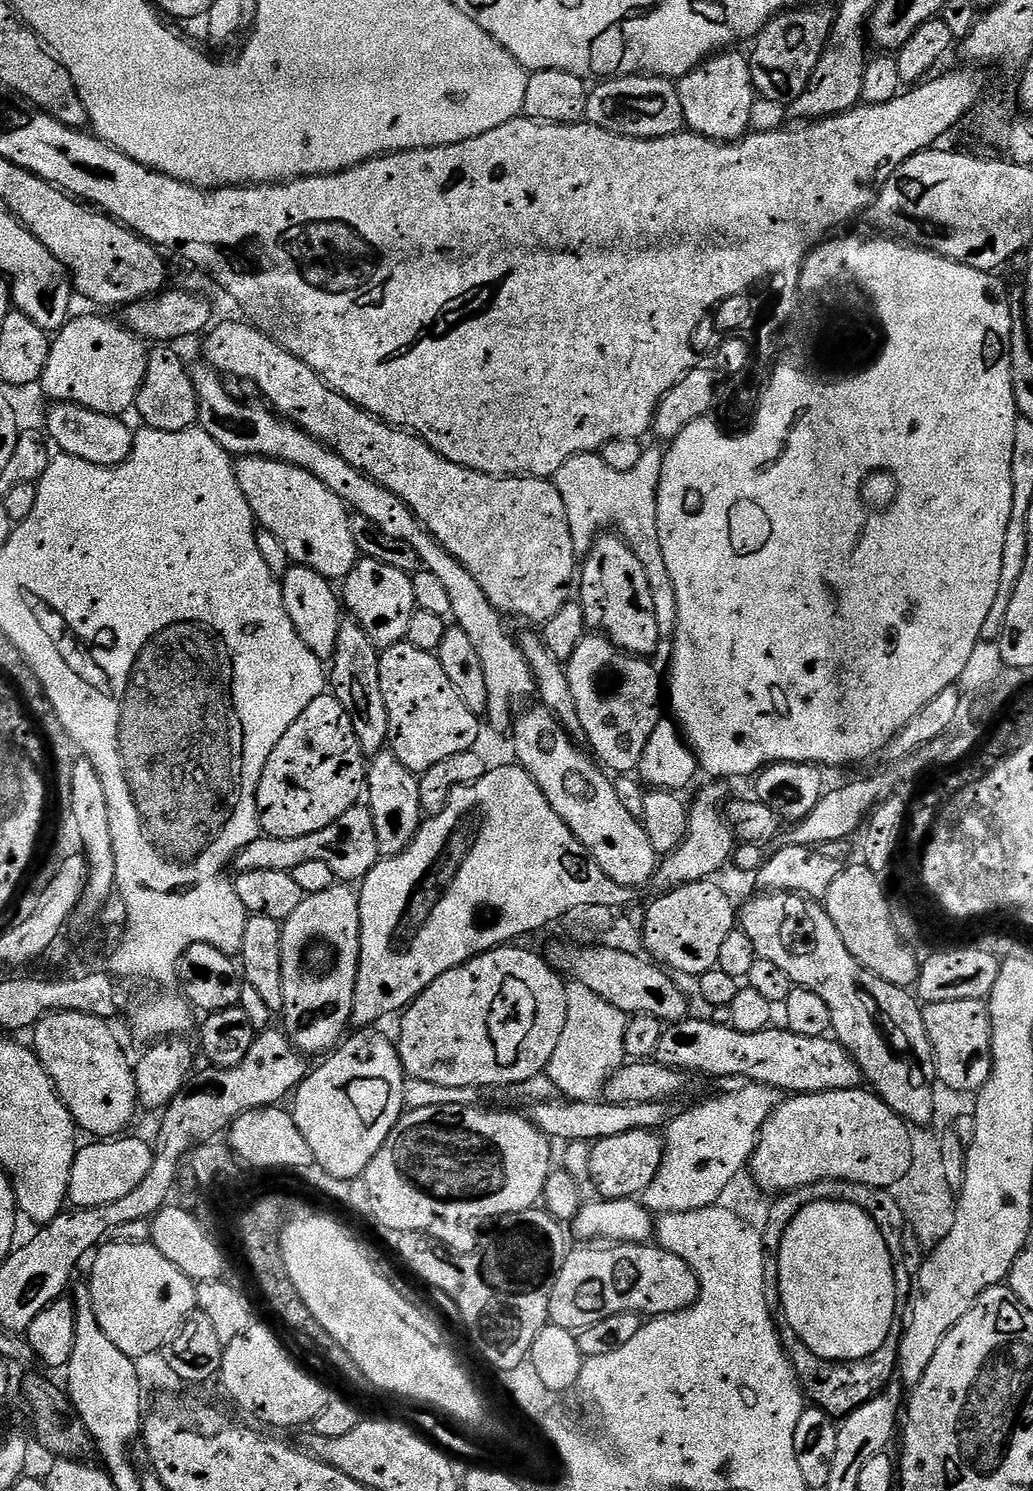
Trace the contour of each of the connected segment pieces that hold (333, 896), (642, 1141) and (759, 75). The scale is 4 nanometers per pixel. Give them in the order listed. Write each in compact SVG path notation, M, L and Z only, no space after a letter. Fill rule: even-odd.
M337 886L322 894L305 896L298 910L282 924L282 1028L295 1048L305 1054L331 1053L341 1043L344 1027L349 1027L352 1018L354 986L360 965L360 898L348 888L351 887Z
M630 1130L626 1134L614 1134L614 1138L597 1140L591 1145L592 1153L588 1169L597 1193L605 1200L630 1200L647 1193L660 1175L662 1144L656 1141L657 1133L646 1130Z
M793 8L772 17L751 45L750 63L752 65L752 85L761 101L773 100L776 104L791 106L806 90L818 58L828 41L828 31L832 29L831 11L824 8Z

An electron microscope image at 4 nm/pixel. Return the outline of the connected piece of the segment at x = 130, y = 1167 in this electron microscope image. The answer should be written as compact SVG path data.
M108 1138L103 1142L88 1142L79 1149L70 1170L68 1199L73 1209L106 1206L106 1202L118 1202L138 1190L142 1178L150 1174L154 1155L151 1143L144 1140L124 1140L128 1138Z

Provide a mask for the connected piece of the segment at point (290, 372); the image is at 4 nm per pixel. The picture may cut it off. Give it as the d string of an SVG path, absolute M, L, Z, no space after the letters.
M217 323L207 333L209 336L204 344L203 359L221 377L233 376L236 380L253 384L265 396L263 399L270 405L273 413L279 414L285 420L291 420L306 434L346 458L350 466L354 466L359 472L365 472L371 480L376 480L386 490L398 494L398 498L402 498L402 502L410 506L410 510L421 520L430 535L450 555L458 558L458 562L462 562L462 566L466 566L470 574L474 574L474 579L478 581L478 586L482 586L486 598L490 598L490 602L505 617L521 616L524 620L533 620L536 626L543 626L550 618L554 618L554 614L558 614L558 610L562 610L564 604L569 603L568 587L571 584L573 587L578 576L578 554L574 550L566 506L562 506L562 494L558 494L551 479L488 476L485 472L475 472L446 460L419 436L383 423L357 404L350 403L343 394L328 387L328 383L317 376L314 370L310 370L306 362L294 358L294 354L278 346L278 342L274 342L251 324L239 323Z

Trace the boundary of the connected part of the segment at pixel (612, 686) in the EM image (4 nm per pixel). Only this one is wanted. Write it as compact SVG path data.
M586 634L565 665L585 741L597 761L619 775L633 773L639 767L646 741L662 718L662 678L651 664L616 648L603 635Z

